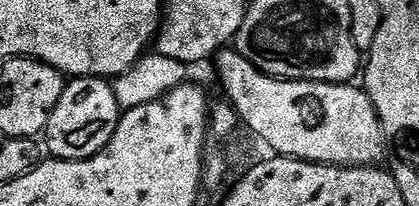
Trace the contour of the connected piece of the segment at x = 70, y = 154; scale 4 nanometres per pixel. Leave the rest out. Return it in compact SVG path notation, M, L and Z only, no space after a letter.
M77 77L71 80L68 80L63 87L63 94L61 95L61 99L57 99L57 107L53 107L53 111L51 112L51 118L49 119L49 123L47 124L45 130L45 138L47 137L47 145L45 141L45 149L47 149L52 158L58 159L60 161L87 161L93 155L97 155L101 152L101 150L107 146L109 143L109 139L113 139L113 131L117 131L117 123L119 122L119 118L121 116L121 110L119 108L119 104L117 103L117 95L115 94L114 84L110 80L101 78L101 77Z

